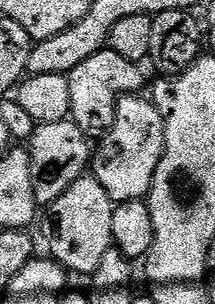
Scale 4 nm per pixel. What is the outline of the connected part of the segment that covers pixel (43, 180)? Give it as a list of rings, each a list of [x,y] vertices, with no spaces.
[[[71,120],[37,125],[26,143],[37,207],[46,208],[58,200],[58,196],[62,196],[62,192],[66,192],[74,180],[85,177],[94,153],[93,143],[88,143],[88,140],[89,135]]]

